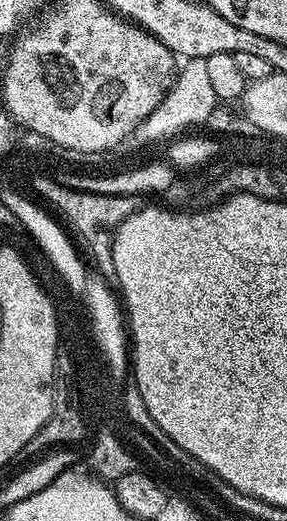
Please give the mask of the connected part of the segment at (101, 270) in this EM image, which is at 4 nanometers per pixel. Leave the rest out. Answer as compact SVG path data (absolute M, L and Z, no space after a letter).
M49 178L46 182L41 181L36 186L40 193L71 222L81 238L88 244L96 262L94 264L95 271L102 276L105 284L111 290L119 291L121 286L111 250L113 231L118 228L123 220L132 216L134 211L139 209L139 199L132 195L98 195L94 192L76 191L58 184L52 178Z

